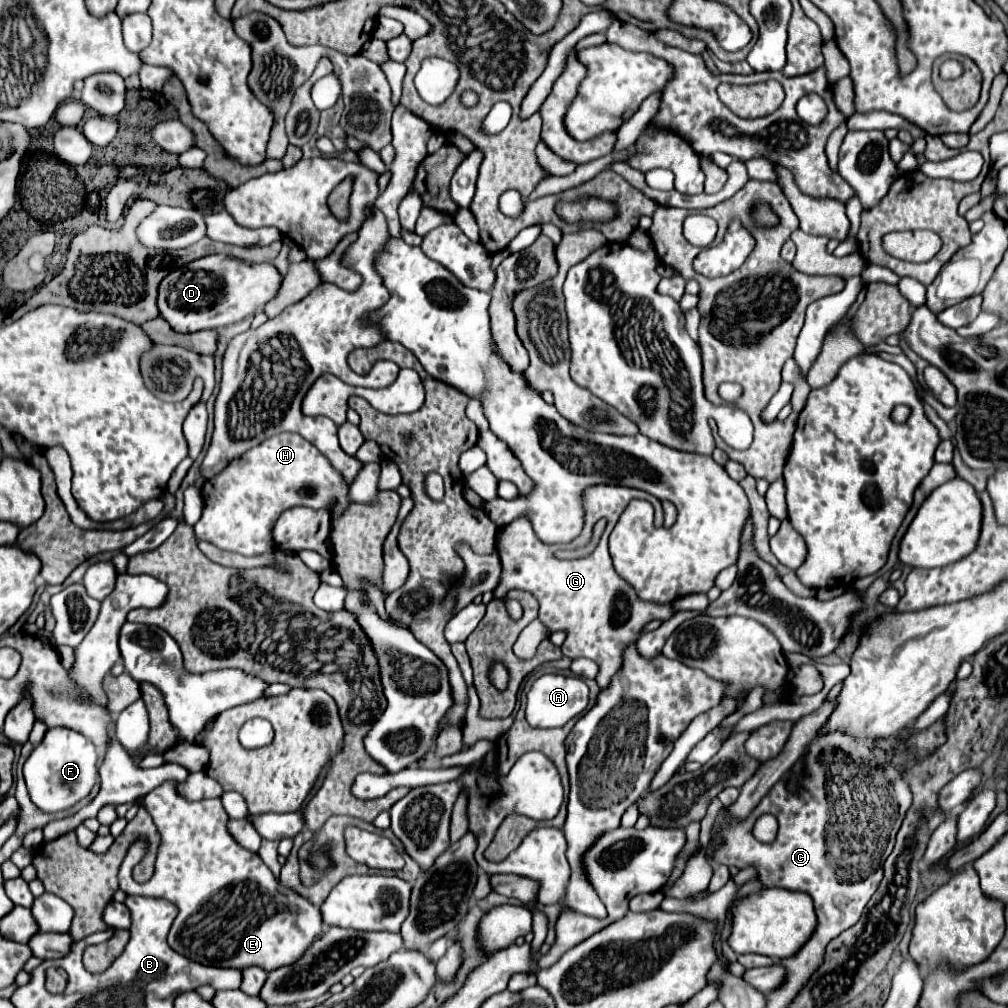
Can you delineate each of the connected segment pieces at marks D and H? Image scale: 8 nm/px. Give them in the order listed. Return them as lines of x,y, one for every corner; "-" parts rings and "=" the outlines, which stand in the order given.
223,254
203,256
173,268
157,290
159,314
175,332
199,332
223,328
255,314
279,290
281,274
273,264
247,264
=
275,434
259,446
247,450
223,468
215,478
209,478
203,488
203,514
195,524
197,540
207,540
221,550
257,556
273,550
271,530
279,514
293,506
329,508
333,518
339,518
349,504
349,486
343,482
327,458
299,434

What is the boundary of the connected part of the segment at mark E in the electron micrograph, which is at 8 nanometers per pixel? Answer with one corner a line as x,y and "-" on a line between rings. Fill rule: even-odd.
167,780
151,790
143,800
145,810
151,814
153,824
161,836
161,844
155,860
155,874
149,882
137,884
131,872
119,872
119,888
133,896
157,896
173,902
179,908
179,916
169,932
169,946
189,960
223,966
223,968
247,968
259,966
265,972
277,970
279,966
291,966
299,960
315,938
323,936
325,924
317,906
307,902
295,890
287,890
273,872
263,864
259,854
251,854
241,848
225,828
227,814
219,798
203,802
187,802
175,792
175,782

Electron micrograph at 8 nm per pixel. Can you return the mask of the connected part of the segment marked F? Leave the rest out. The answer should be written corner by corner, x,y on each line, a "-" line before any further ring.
51,728
23,766
31,800
45,812
67,810
85,798
97,782
97,752
91,740
67,728

